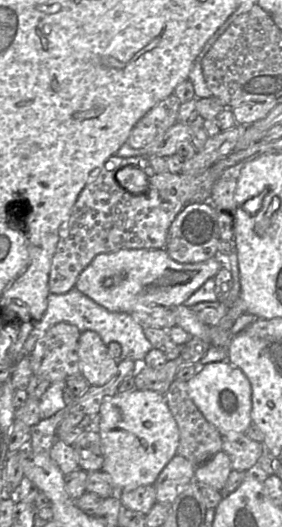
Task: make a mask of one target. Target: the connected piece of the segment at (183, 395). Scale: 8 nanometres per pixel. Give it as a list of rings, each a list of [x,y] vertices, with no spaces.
[[[173,380],[165,393],[165,399],[179,430],[178,455],[186,458],[194,466],[199,466],[222,450],[222,435],[205,419],[189,397],[187,382]]]

